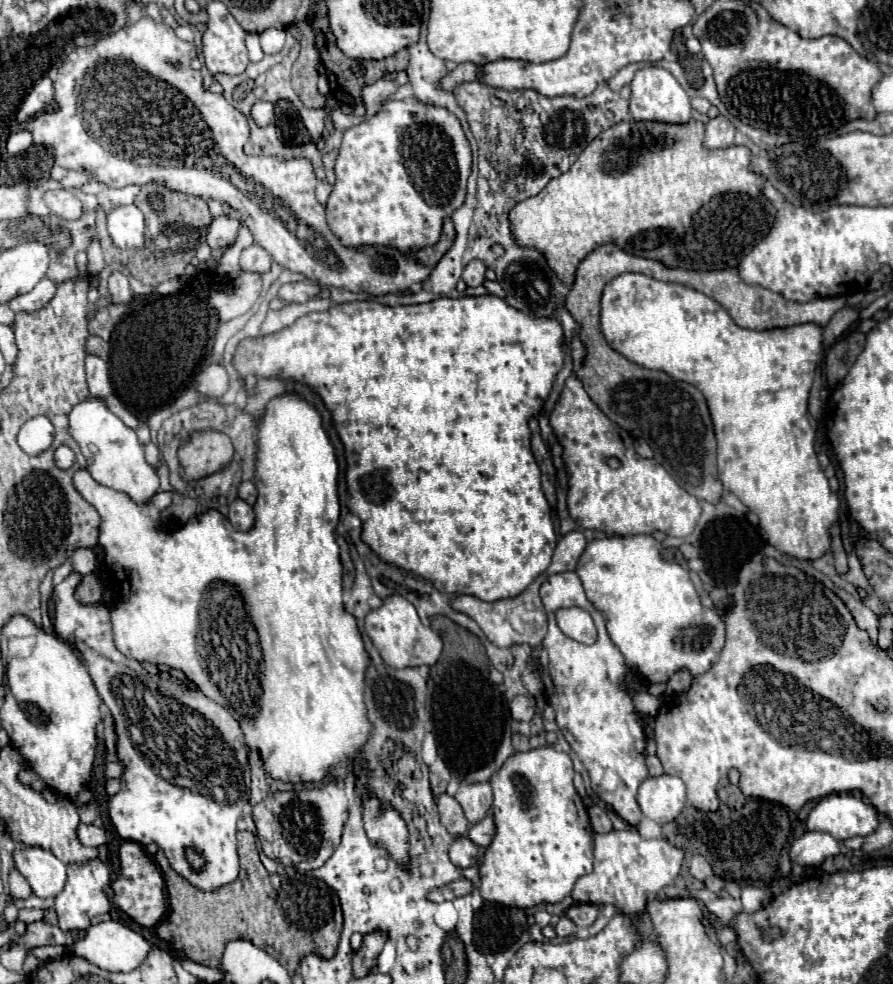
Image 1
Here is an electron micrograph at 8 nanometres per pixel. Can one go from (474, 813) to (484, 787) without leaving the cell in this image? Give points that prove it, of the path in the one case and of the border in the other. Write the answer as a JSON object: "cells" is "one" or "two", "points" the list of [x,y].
{"cells":"one","points":[[475,799]]}

